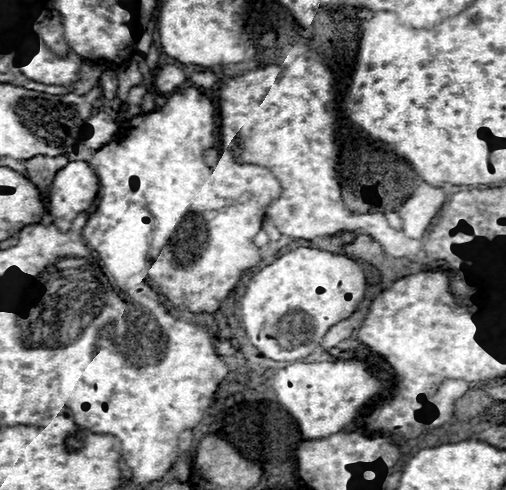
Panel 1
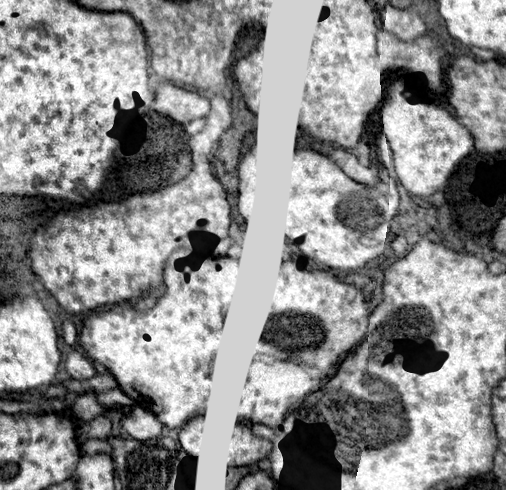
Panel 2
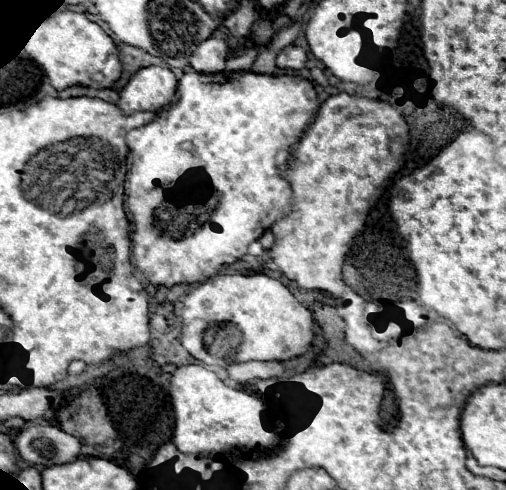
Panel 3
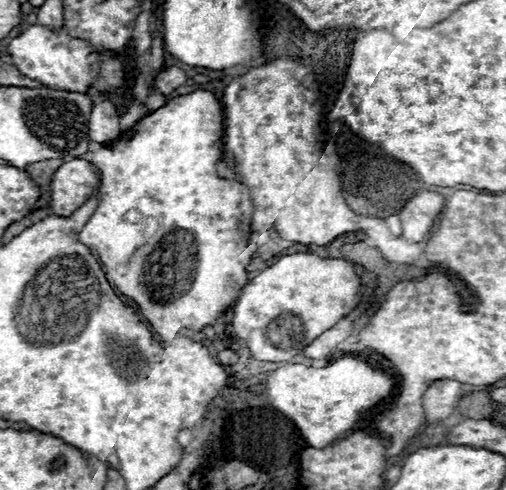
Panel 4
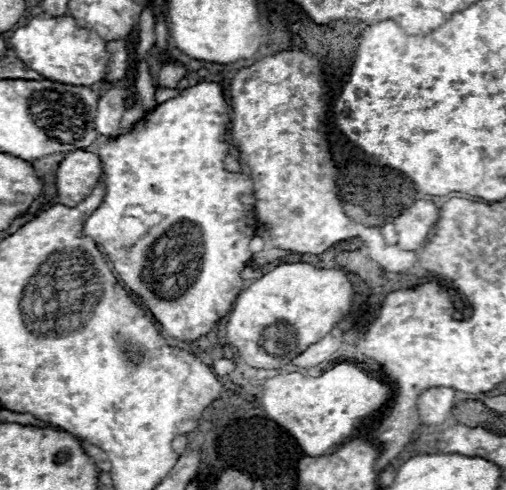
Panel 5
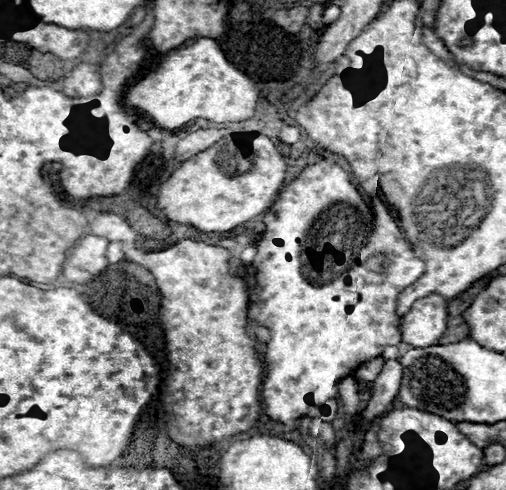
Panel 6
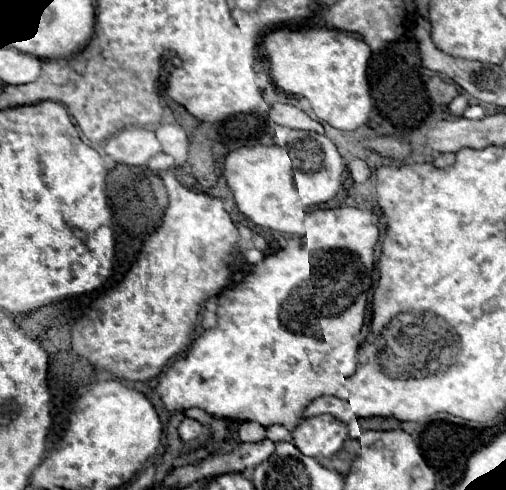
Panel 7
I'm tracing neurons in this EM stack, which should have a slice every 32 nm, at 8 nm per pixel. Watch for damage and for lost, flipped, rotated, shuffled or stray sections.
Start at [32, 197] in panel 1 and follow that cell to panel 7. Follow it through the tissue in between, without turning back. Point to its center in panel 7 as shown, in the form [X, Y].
[387, 470]

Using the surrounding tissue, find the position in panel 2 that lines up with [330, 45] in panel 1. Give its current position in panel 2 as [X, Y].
[25, 224]

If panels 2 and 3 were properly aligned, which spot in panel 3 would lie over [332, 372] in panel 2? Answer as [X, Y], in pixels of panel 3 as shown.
[129, 209]

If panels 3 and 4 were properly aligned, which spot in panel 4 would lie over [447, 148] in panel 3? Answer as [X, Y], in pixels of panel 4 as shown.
[351, 62]

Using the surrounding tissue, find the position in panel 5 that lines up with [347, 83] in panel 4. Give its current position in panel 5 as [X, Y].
[352, 75]

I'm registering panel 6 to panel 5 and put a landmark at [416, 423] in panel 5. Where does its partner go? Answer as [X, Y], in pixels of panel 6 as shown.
[104, 62]

